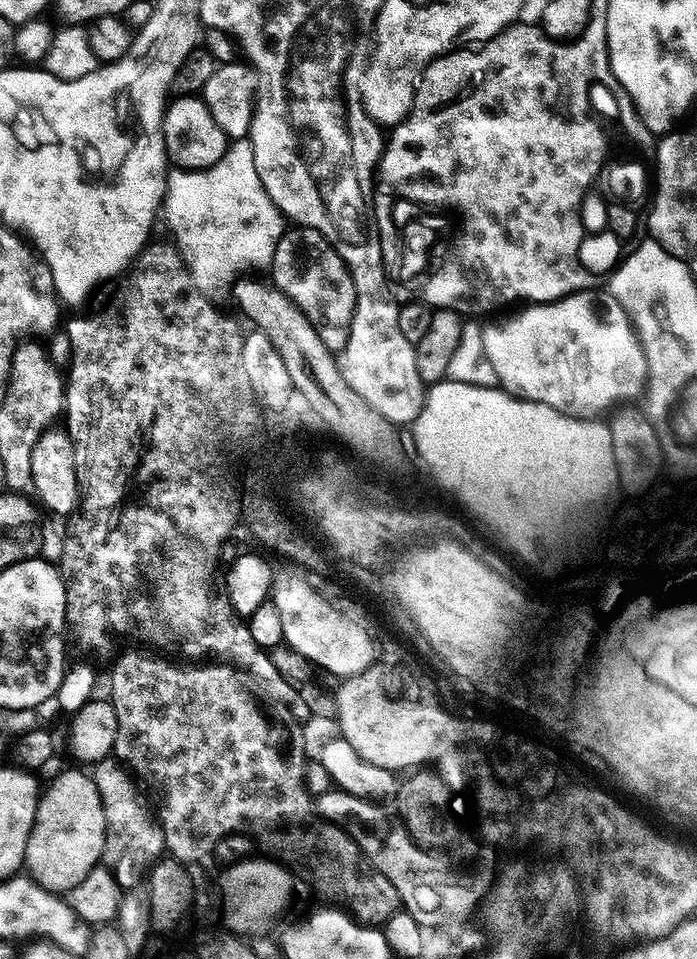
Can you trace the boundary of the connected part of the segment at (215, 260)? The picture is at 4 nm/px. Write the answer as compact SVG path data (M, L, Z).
M247 137L232 140L223 157L210 168L173 169L168 176L162 214L174 232L175 247L179 249L188 273L194 278L194 284L214 302L220 302L227 293L229 295L237 280L251 273L248 271L265 269L286 231L285 217L260 182L254 165L252 140Z

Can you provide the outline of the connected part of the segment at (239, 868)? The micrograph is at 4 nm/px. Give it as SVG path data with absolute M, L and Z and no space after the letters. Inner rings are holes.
M249 858L231 865L220 884L224 891L223 927L241 938L252 938L248 936L270 927L292 900L293 873L275 859L256 859Z

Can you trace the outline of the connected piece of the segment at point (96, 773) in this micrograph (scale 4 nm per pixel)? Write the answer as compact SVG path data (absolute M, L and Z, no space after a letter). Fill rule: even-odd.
M115 758L97 760L91 765L90 775L94 786L98 786L98 798L102 798L102 810L106 814L106 838L104 839L103 863L110 869L112 877L121 889L141 883L142 877L151 869L157 860L165 855L164 830L157 817L144 805L138 789L132 785L133 773L121 761Z

